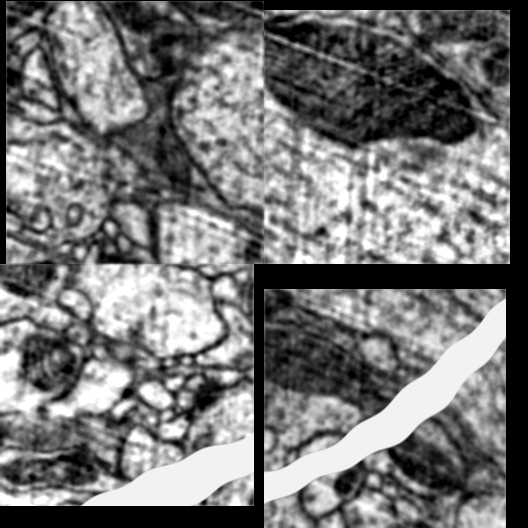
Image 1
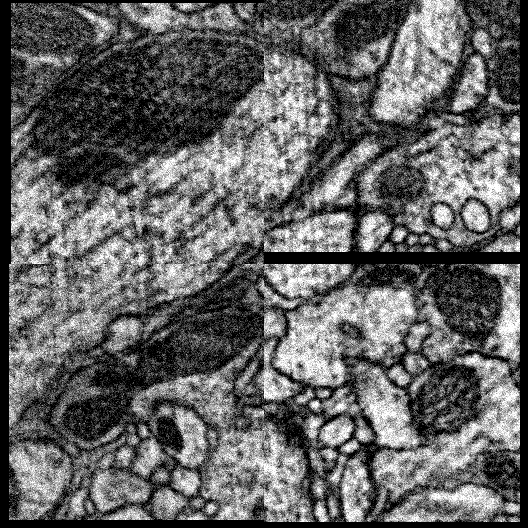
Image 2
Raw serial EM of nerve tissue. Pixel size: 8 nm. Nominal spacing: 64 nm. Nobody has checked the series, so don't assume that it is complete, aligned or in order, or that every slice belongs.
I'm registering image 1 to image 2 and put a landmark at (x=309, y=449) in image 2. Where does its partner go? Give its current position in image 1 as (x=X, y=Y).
(x=189, y=417)

